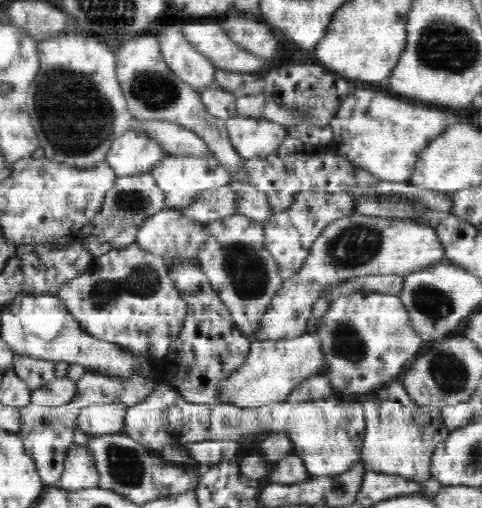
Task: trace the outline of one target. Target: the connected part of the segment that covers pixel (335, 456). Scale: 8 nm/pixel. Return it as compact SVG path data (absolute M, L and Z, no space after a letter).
M159 381L152 393L136 405L129 407L125 413L124 431L135 439L143 449L159 453L161 447L183 447L186 444L223 439L238 442L242 437L256 437L258 433L275 434L283 431L293 443L294 455L297 455L309 471L310 476L335 476L348 471L356 461L361 459L362 447L366 429L366 418L361 402L348 402L338 397L314 400L311 402L292 403L280 402L262 405L262 408L240 408L228 404L196 405L188 403L176 390Z

